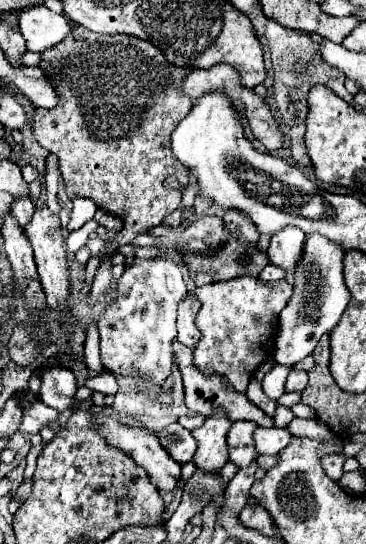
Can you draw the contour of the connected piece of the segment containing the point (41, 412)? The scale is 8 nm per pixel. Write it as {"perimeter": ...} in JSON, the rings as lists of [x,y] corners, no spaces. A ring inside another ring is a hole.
{"perimeter":[[[36,401],[30,407],[22,409],[22,423],[20,423],[20,433],[38,433],[42,425],[54,423],[58,419],[58,411],[54,411],[52,407],[46,407],[44,403]]]}

